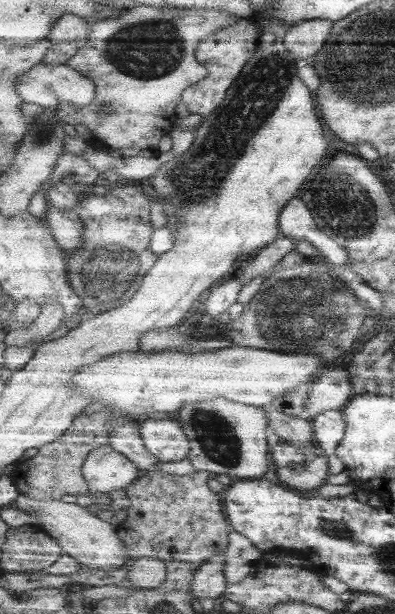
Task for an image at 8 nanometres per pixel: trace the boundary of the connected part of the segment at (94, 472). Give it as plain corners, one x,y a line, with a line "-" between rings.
104,445
90,451
83,464
83,475
92,493
126,490
143,472
113,446

